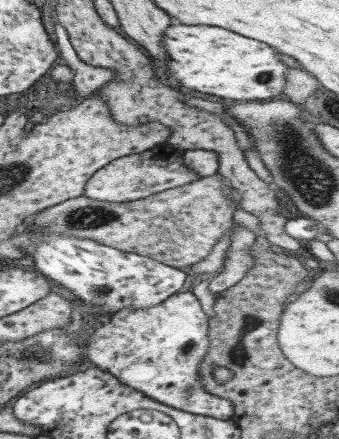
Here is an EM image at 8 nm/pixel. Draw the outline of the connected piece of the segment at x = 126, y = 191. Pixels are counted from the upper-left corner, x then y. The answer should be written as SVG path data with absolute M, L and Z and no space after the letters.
M161 143L138 155L127 155L111 160L90 176L85 183L83 195L101 202L126 203L154 195L168 188L189 184L197 180L198 176L182 163L182 153L182 150Z

